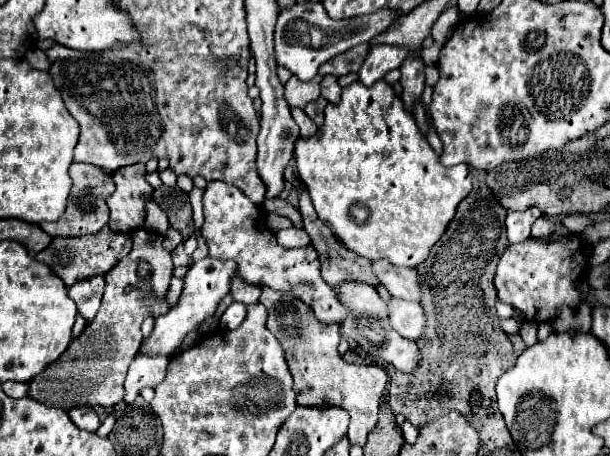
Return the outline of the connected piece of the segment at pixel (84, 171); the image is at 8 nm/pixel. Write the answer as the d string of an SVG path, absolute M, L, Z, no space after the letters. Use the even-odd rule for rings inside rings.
M71 164L69 174L73 178L73 188L67 200L67 208L63 216L57 222L41 222L39 226L49 234L49 236L81 236L81 234L95 234L99 232L107 220L109 220L109 208L107 208L107 198L113 194L115 184L113 176L105 170L99 170L99 166L91 164Z

